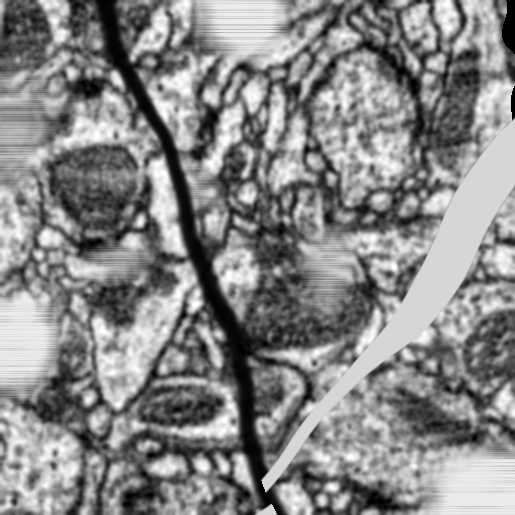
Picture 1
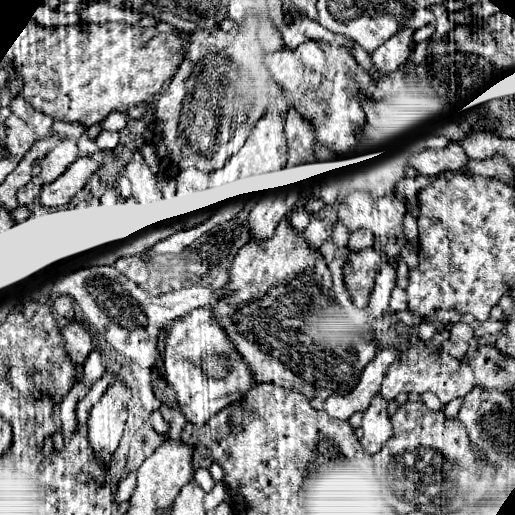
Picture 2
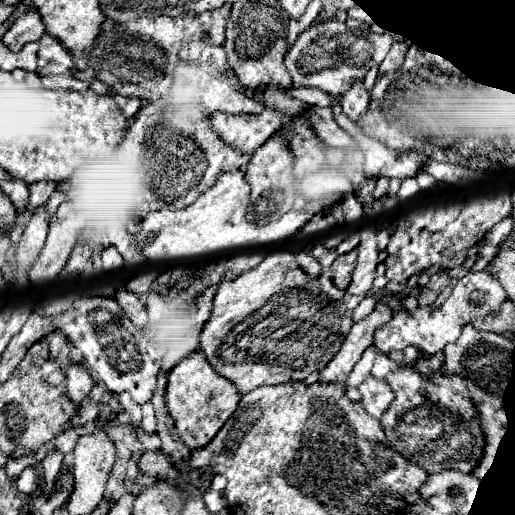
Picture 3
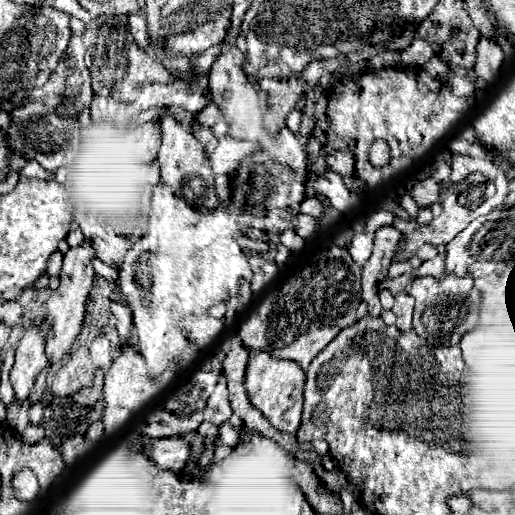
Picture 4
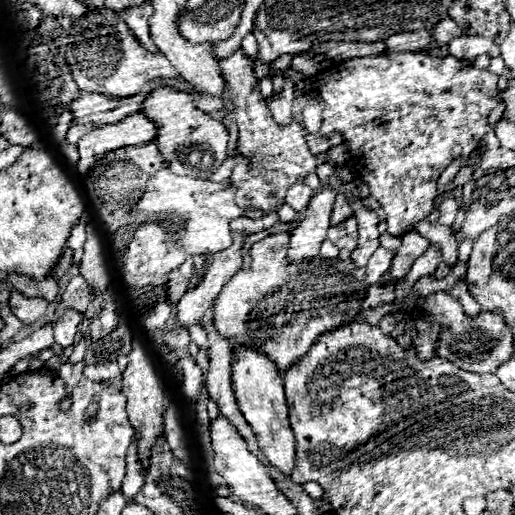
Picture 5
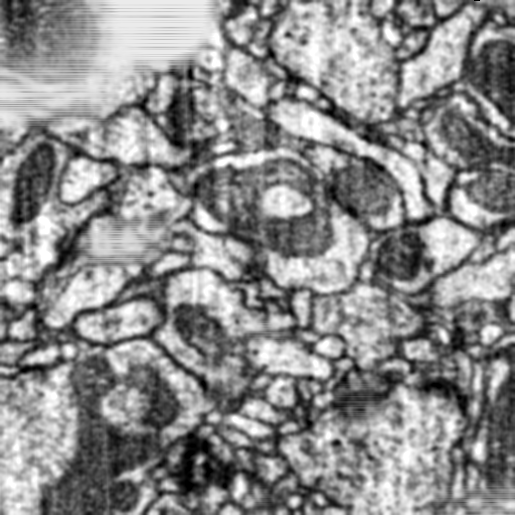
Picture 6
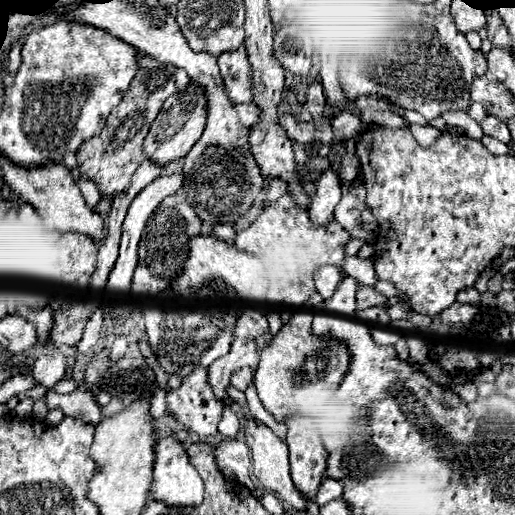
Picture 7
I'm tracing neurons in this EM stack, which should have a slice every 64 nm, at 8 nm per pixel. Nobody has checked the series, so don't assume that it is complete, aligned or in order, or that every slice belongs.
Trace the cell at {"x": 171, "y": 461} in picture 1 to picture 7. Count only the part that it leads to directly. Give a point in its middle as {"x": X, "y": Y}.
{"x": 232, "y": 454}

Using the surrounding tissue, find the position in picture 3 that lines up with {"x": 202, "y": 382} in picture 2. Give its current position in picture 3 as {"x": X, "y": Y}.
{"x": 200, "y": 409}

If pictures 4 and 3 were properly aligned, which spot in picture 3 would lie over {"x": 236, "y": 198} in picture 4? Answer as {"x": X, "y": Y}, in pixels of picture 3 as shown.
{"x": 298, "y": 219}

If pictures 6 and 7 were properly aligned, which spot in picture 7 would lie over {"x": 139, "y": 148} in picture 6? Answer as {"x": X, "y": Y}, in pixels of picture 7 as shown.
{"x": 145, "y": 422}

